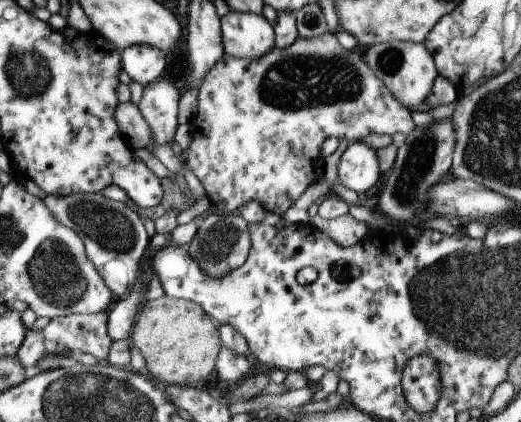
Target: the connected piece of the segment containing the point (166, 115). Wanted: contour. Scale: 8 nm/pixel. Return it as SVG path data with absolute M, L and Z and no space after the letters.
M163 77L144 87L139 104L136 104L151 128L157 144L169 144L174 140L179 125L178 104L182 92Z

